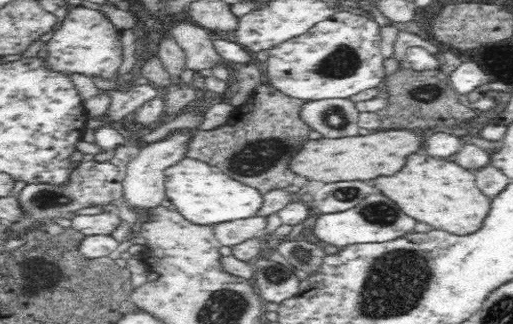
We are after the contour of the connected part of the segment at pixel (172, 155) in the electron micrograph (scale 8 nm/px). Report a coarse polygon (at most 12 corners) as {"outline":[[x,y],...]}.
{"outline":[[196,128],[141,147],[123,201],[139,214],[166,198],[167,170],[188,158]]}

